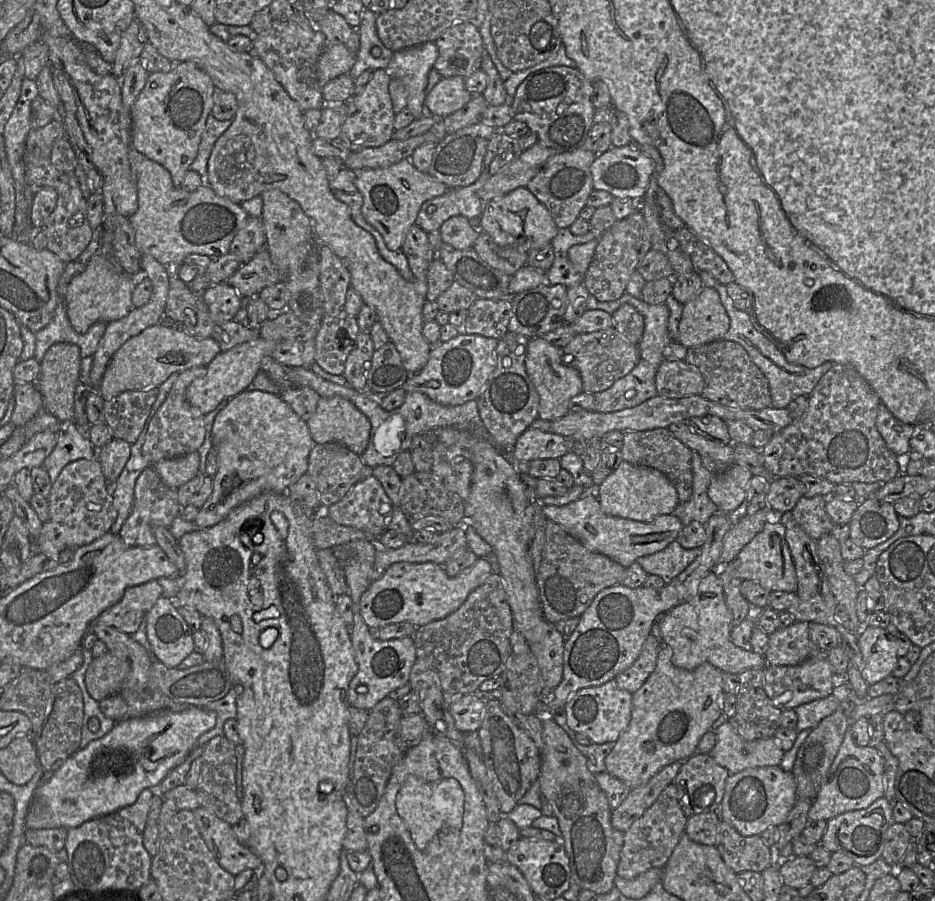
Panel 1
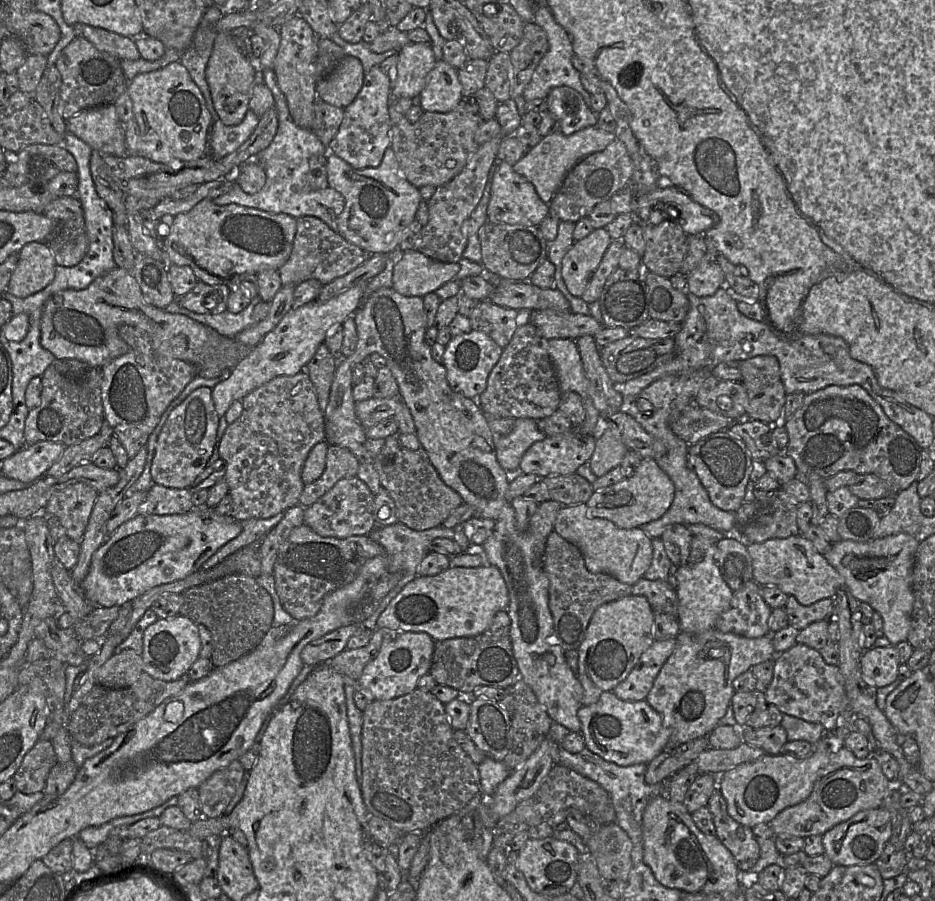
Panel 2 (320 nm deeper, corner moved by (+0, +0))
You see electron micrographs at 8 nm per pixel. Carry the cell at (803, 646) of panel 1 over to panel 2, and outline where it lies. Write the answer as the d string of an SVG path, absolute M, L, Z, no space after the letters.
M710 629L702 633L680 632L674 651L656 676L646 697L663 718L671 735L666 747L708 736L725 715L735 692L733 680L753 666L776 656L771 635L746 638Z

